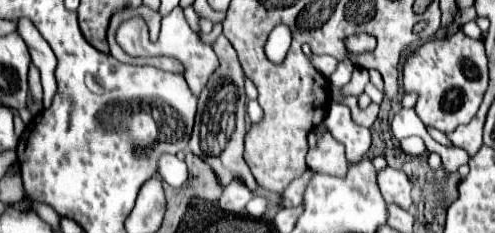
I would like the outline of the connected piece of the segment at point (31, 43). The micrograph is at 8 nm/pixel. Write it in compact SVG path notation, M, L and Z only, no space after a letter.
M19 19L19 35L25 39L31 61L41 73L41 83L43 83L43 107L47 109L57 95L57 79L55 79L55 67L57 67L57 57L51 51L49 43L41 37L37 27L29 19Z

